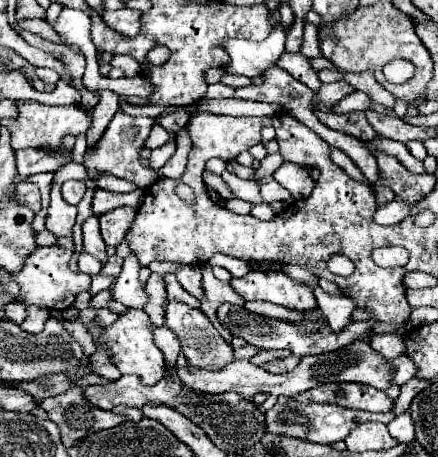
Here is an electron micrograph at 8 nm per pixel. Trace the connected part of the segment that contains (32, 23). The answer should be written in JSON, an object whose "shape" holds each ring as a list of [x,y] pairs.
{"shape":[[[36,19],[22,20],[18,22],[18,25],[21,29],[26,29],[26,31],[30,31],[30,33],[40,35],[40,37],[46,39],[46,41],[54,41],[54,43],[58,43],[58,45],[68,45],[68,43],[64,43],[64,41],[58,37],[58,33],[56,33],[46,21],[36,21]]]}

